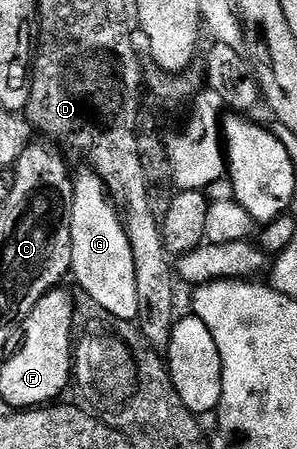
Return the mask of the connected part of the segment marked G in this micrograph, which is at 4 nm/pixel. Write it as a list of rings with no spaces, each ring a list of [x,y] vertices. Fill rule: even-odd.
[[[85,170],[73,177],[74,182],[74,205],[72,206],[72,262],[70,267],[72,269],[73,279],[78,279],[78,284],[83,288],[85,295],[91,300],[100,302],[100,306],[104,306],[104,310],[108,310],[108,314],[116,314],[116,318],[121,320],[128,320],[131,322],[138,320],[138,299],[136,298],[136,262],[132,258],[132,246],[128,242],[128,234],[126,228],[122,225],[122,217],[119,209],[115,208],[114,201],[106,191],[106,184],[103,182],[93,170]]]

